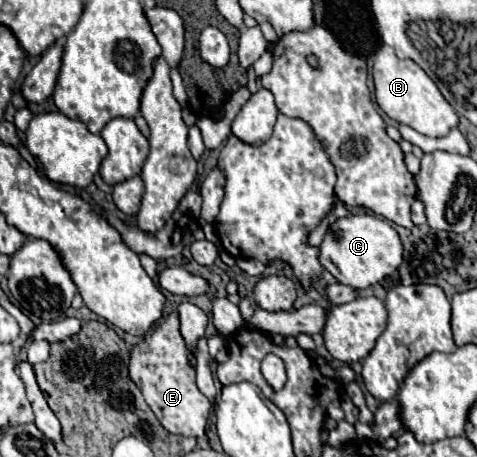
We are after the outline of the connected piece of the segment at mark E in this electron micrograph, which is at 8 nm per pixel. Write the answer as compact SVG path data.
M171 311L165 321L131 349L129 377L139 387L143 399L159 419L159 423L173 435L201 439L209 415L209 399L197 389L195 383L195 353L185 343L179 331L179 313Z

